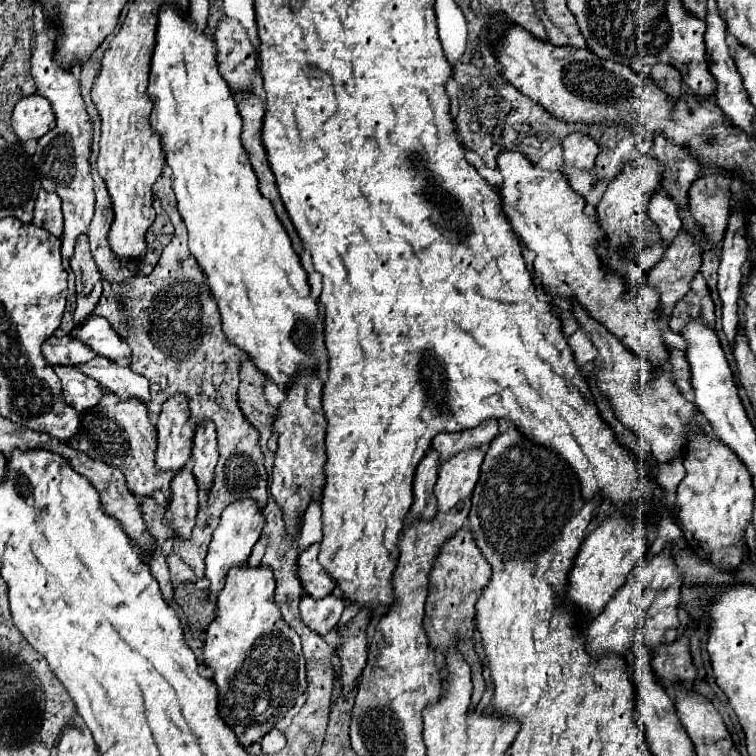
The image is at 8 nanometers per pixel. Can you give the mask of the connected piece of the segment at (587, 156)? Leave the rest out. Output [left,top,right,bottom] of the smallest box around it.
[564,133,598,169]

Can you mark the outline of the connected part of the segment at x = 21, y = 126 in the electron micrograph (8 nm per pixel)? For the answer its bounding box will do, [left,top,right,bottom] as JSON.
[12,95,54,141]

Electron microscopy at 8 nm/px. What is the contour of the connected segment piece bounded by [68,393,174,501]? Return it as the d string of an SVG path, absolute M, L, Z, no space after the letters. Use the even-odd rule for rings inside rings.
M104 393L94 409L82 413L80 425L82 425L80 431L68 443L70 447L86 453L92 459L100 459L108 465L116 465L126 475L128 489L134 495L152 497L152 493L160 489L166 495L166 501L170 501L170 479L174 477L174 473L164 473L154 463L158 437L156 437L156 427L150 421L144 403L140 403L138 399L120 401L112 393Z

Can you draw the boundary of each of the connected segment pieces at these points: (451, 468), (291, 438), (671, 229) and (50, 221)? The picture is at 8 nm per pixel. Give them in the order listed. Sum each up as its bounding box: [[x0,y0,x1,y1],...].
[[434,447,484,511],[270,371,326,535],[650,193,682,245],[30,189,62,237]]

